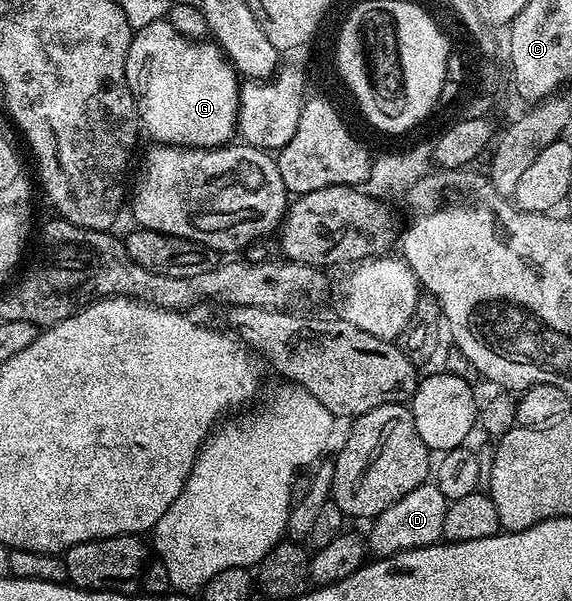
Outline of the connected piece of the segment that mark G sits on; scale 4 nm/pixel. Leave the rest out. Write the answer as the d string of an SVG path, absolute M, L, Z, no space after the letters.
M158 19L153 25L145 25L132 34L125 73L142 130L146 134L148 131L156 144L215 148L232 142L231 134L236 134L239 121L241 79L218 43L187 39L166 19Z

